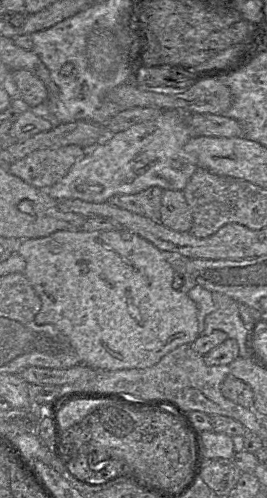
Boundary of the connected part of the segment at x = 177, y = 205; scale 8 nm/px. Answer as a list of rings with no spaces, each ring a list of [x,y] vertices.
[[[164,190],[159,222],[179,232],[189,232],[193,225],[191,209],[183,191]]]

